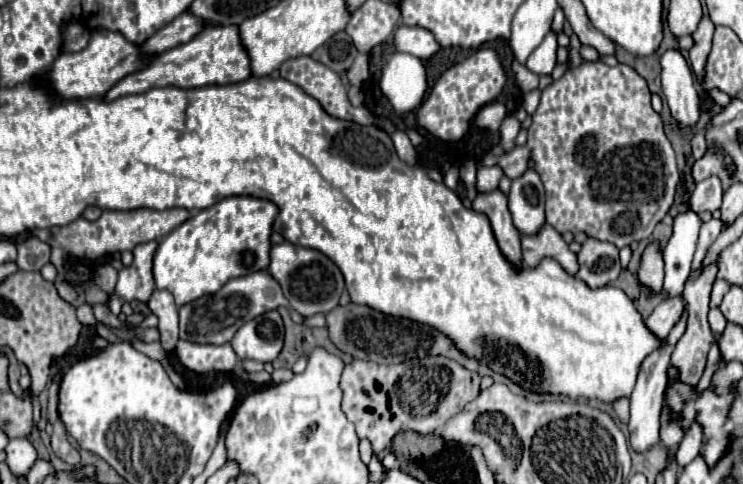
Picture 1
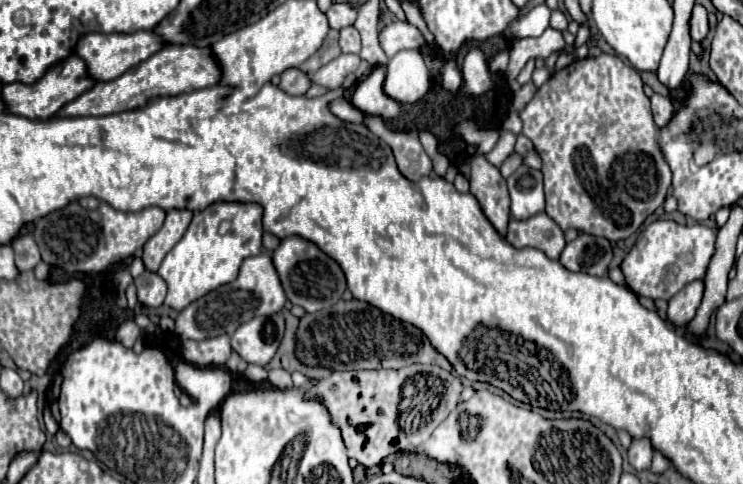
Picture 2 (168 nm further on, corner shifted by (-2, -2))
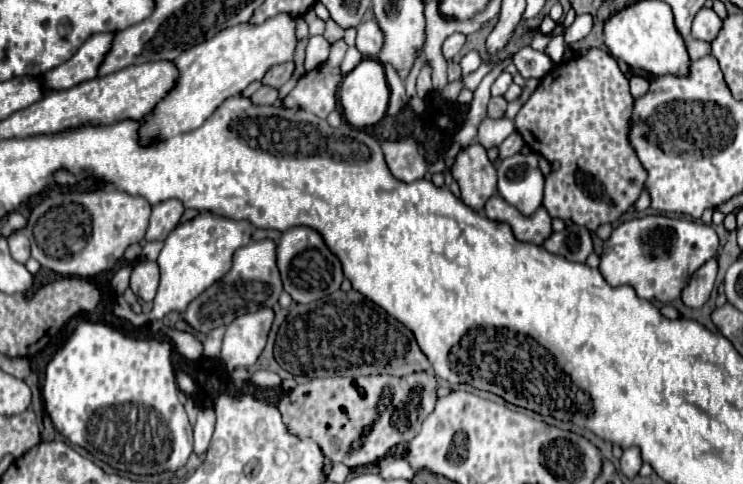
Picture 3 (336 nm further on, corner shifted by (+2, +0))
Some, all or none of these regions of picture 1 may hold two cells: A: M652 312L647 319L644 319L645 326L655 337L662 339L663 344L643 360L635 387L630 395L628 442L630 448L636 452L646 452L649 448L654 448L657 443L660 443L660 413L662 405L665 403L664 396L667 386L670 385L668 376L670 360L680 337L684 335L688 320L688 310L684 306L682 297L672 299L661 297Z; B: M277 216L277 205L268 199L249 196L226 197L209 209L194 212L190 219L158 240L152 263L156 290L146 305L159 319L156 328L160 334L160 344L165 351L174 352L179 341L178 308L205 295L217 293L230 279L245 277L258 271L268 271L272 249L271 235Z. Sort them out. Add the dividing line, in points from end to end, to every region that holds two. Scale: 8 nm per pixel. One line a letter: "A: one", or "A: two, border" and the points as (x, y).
A: two, border (685, 307), (678, 320), (662, 340)
B: two, border (156, 290), (167, 290), (178, 307)

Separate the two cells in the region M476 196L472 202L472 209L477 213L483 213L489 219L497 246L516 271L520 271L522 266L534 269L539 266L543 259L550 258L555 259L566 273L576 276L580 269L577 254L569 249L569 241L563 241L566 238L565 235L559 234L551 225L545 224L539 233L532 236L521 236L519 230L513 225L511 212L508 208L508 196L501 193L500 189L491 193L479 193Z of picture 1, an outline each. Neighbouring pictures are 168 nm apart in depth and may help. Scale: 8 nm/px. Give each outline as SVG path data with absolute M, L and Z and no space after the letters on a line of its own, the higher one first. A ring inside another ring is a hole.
M500 189L491 193L479 193L476 196L472 202L472 209L486 215L501 253L516 271L520 271L524 266L520 244L522 236L513 225L508 208L508 196L501 193Z
M545 224L539 233L522 236L522 263L534 269L543 259L555 259L566 273L576 276L580 267L577 254L569 249L569 241L563 241L565 235L559 234L551 225Z

